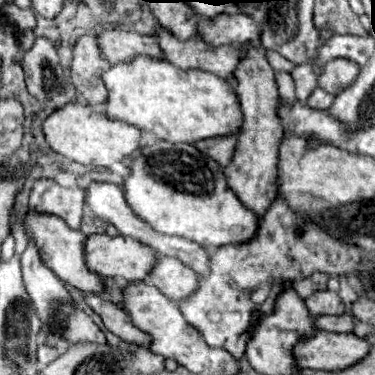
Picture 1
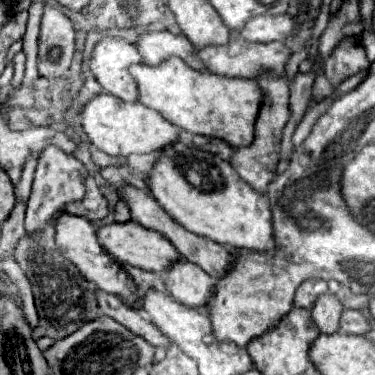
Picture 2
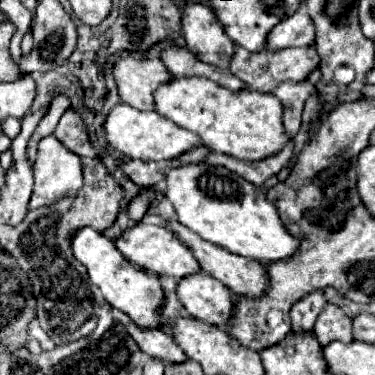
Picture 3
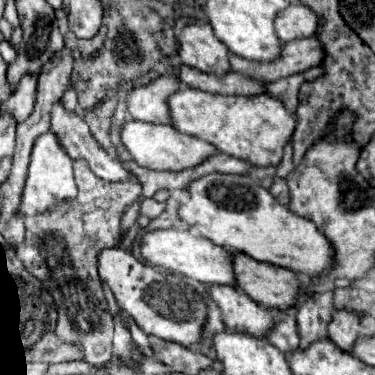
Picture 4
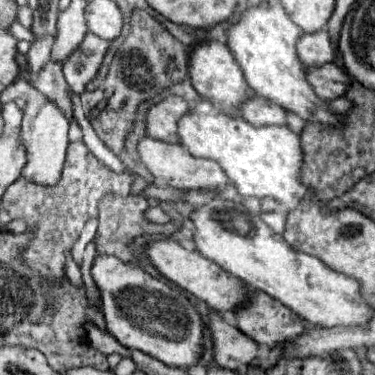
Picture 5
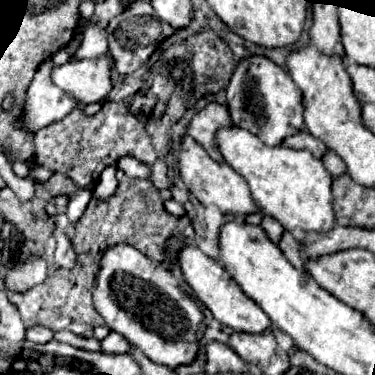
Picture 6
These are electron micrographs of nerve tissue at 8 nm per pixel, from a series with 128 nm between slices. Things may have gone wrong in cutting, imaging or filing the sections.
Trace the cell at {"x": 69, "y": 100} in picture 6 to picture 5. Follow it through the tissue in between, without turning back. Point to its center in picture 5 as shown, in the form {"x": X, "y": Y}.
{"x": 3, "y": 166}

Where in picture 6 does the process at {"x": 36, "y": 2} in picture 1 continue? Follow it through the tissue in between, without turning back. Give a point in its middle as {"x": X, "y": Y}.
{"x": 171, "y": 5}

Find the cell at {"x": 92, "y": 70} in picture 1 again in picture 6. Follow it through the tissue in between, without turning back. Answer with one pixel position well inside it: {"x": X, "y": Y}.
{"x": 202, "y": 128}

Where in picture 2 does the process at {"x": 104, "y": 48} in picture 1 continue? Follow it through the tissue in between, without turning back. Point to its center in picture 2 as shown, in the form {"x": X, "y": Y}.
{"x": 154, "y": 47}

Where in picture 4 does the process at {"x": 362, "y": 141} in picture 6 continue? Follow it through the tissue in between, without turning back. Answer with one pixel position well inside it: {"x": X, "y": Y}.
{"x": 242, "y": 12}

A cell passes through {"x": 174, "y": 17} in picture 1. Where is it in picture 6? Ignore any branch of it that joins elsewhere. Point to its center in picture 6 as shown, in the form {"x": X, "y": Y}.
{"x": 264, "y": 100}

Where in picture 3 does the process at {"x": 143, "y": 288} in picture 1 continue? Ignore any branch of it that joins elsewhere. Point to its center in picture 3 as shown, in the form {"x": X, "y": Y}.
{"x": 220, "y": 356}

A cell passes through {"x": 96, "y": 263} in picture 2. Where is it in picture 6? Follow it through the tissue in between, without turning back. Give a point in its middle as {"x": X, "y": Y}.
{"x": 139, "y": 300}

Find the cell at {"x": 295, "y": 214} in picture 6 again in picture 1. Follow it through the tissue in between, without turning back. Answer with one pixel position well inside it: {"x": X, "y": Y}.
{"x": 153, "y": 95}

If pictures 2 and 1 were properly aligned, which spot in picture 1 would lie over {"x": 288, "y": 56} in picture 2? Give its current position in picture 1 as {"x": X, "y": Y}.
{"x": 276, "y": 63}

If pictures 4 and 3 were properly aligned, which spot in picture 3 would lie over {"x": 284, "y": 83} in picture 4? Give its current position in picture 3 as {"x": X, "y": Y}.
{"x": 293, "y": 93}

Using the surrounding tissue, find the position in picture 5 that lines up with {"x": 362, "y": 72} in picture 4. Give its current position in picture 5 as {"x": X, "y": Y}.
{"x": 361, "y": 101}

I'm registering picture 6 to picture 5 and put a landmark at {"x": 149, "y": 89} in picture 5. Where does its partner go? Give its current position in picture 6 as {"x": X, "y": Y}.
{"x": 186, "y": 77}

